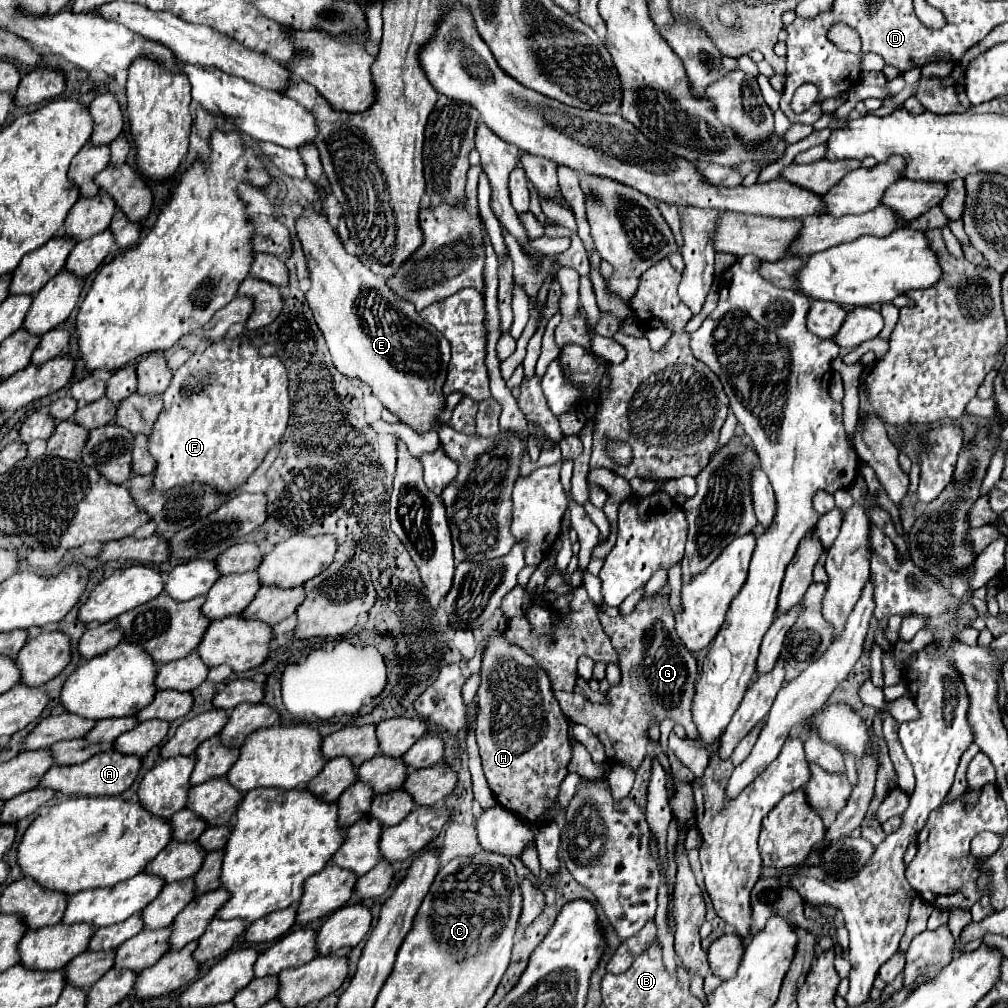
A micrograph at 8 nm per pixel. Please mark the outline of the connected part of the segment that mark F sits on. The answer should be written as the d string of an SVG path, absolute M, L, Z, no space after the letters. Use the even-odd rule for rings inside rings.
M239 335L239 337L225 337L221 341L215 341L211 345L207 345L205 351L197 351L193 353L173 375L173 381L171 381L171 387L165 391L163 395L163 401L165 401L165 407L157 419L157 425L151 433L151 443L149 443L149 453L157 459L157 469L155 469L155 487L157 491L167 491L171 487L177 487L177 485L187 485L187 483L193 483L193 481L201 481L201 483L207 483L207 485L213 485L213 489L217 491L223 491L223 493L231 493L235 491L237 487L241 487L249 475L261 465L261 461L265 459L265 455L269 453L269 449L283 437L285 429L287 429L287 421L289 421L289 415L291 415L291 401L289 401L289 379L287 379L287 369L285 365L281 363L279 357L263 357L259 353L257 347L253 347L251 339L247 335Z

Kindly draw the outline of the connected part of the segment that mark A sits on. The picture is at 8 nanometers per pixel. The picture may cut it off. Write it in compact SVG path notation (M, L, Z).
M109 751L109 753L99 753L79 765L61 765L61 767L49 769L39 787L49 787L65 795L93 795L93 797L121 795L135 783L139 769L141 769L141 757L125 755L119 751Z

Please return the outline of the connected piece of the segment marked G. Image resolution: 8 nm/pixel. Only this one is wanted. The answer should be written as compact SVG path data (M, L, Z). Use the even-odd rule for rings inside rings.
M663 585L655 595L643 595L637 607L629 615L615 619L607 617L605 609L597 605L603 631L613 641L621 657L621 683L609 689L609 705L597 705L579 693L555 693L561 711L575 723L591 729L591 733L603 743L607 759L639 767L647 755L647 727L649 723L661 723L671 717L675 723L687 725L687 735L695 739L697 729L691 721L693 687L697 681L697 663L693 655L681 647L681 639L675 631L673 611L669 607L671 585Z

